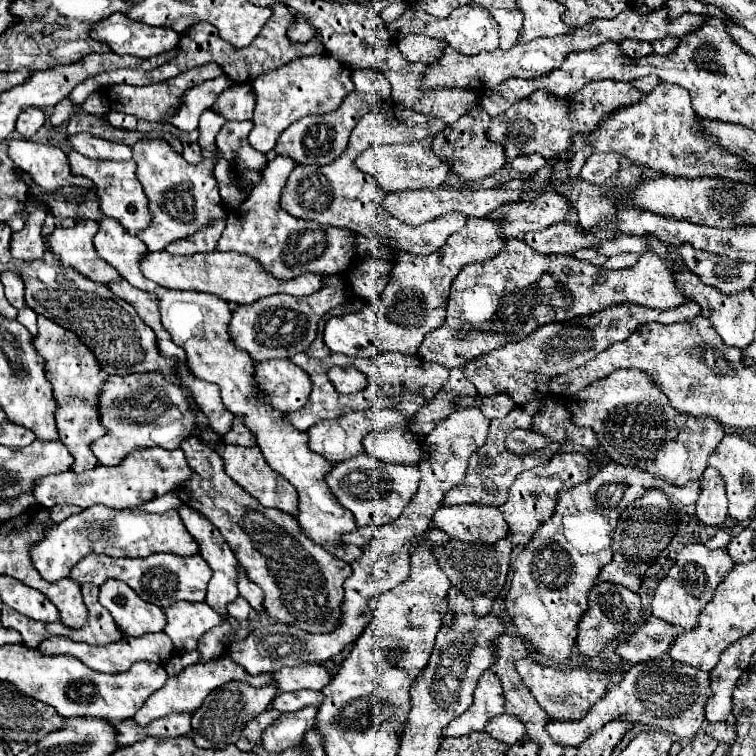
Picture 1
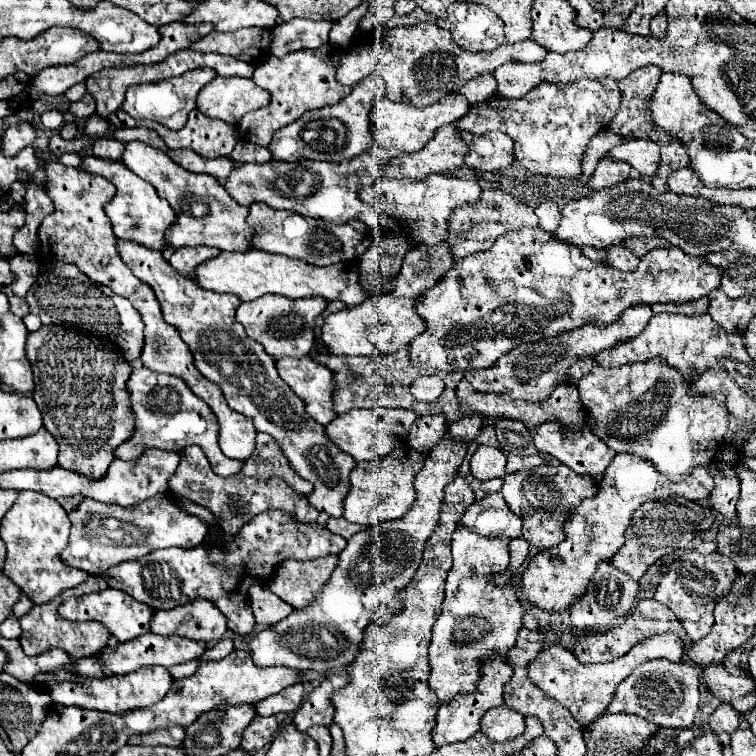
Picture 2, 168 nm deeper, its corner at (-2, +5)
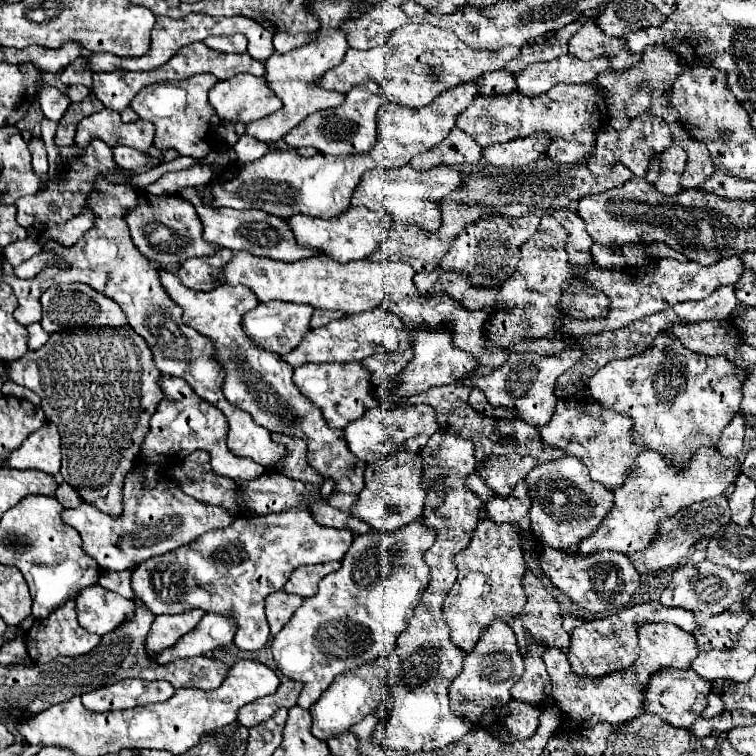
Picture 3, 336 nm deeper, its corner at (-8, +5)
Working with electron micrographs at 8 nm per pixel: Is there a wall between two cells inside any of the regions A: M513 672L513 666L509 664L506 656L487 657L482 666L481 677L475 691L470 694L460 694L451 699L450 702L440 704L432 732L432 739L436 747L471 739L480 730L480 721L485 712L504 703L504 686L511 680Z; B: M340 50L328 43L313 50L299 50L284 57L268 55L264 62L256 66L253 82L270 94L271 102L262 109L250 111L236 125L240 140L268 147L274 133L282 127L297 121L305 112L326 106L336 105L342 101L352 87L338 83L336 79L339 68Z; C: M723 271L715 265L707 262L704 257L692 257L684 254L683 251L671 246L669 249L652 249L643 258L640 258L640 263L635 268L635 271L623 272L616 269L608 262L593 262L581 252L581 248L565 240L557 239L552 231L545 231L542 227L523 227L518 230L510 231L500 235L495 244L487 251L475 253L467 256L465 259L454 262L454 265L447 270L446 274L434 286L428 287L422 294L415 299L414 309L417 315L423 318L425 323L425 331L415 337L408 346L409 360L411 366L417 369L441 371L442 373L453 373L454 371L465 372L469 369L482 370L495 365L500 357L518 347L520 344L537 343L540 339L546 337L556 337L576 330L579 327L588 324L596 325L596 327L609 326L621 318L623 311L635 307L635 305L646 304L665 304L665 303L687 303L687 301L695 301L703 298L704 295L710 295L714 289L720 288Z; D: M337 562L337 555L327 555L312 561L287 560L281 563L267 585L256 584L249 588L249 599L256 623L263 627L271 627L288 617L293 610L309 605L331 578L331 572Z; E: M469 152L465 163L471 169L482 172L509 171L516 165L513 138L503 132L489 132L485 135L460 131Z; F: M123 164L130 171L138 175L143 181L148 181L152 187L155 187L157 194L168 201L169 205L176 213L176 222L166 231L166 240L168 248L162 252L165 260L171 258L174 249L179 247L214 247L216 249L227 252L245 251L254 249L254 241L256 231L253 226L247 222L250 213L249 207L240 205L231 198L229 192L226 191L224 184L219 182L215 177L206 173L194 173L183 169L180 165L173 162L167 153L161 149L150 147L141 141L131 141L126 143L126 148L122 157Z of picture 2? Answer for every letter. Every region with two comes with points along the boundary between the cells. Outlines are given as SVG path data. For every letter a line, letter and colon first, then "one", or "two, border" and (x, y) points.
A: one
B: one
C: one
D: two, border (267, 584), (280, 598), (294, 609)
E: one
F: one

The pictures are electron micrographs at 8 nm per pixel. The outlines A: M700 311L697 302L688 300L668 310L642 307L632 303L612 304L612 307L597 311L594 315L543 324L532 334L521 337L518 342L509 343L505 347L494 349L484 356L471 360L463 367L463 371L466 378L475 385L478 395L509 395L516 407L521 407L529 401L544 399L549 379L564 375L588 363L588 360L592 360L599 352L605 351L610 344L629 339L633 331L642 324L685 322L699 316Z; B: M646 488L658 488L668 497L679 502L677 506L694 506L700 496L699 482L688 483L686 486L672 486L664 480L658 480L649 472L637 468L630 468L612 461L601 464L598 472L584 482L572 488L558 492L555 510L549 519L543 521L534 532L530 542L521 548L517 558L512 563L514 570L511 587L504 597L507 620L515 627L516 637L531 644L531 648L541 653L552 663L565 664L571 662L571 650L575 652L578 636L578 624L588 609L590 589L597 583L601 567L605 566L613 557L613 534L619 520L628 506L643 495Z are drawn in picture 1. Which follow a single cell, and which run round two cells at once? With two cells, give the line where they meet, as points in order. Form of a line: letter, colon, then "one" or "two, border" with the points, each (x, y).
A: one
B: one

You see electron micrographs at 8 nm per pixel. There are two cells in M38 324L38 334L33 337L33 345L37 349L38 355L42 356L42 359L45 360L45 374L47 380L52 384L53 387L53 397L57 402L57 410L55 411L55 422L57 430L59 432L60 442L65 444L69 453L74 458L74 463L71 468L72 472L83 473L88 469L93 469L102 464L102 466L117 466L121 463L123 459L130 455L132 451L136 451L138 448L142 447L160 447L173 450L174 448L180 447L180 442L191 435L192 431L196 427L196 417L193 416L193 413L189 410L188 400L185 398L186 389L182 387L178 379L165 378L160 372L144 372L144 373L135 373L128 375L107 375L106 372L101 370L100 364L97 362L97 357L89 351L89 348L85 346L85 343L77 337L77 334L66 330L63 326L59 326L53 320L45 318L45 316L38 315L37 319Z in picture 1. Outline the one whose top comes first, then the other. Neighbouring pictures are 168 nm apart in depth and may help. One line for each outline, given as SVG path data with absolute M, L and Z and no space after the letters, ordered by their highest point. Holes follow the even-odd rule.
M38 315L37 324L38 334L33 337L33 345L38 355L45 360L45 374L53 387L53 397L57 402L55 422L60 442L65 444L74 458L71 471L83 473L98 466L98 460L91 452L90 444L106 432L99 421L97 405L98 393L108 375L101 370L97 357L89 351L77 334L45 316Z
M160 372L108 375L98 393L97 412L105 427L105 435L90 444L90 450L102 466L117 466L123 459L142 447L173 450L191 435L196 417L189 410L186 389L178 379L165 378Z

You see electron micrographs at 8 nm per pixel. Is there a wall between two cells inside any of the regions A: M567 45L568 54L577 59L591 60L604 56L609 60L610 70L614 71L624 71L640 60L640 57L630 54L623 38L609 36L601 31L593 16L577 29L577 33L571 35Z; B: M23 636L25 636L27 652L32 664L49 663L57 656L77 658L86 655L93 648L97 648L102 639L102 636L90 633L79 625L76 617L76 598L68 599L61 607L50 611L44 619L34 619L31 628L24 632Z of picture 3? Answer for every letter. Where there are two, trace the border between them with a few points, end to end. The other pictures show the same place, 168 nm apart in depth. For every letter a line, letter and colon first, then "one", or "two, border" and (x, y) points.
A: one
B: one

